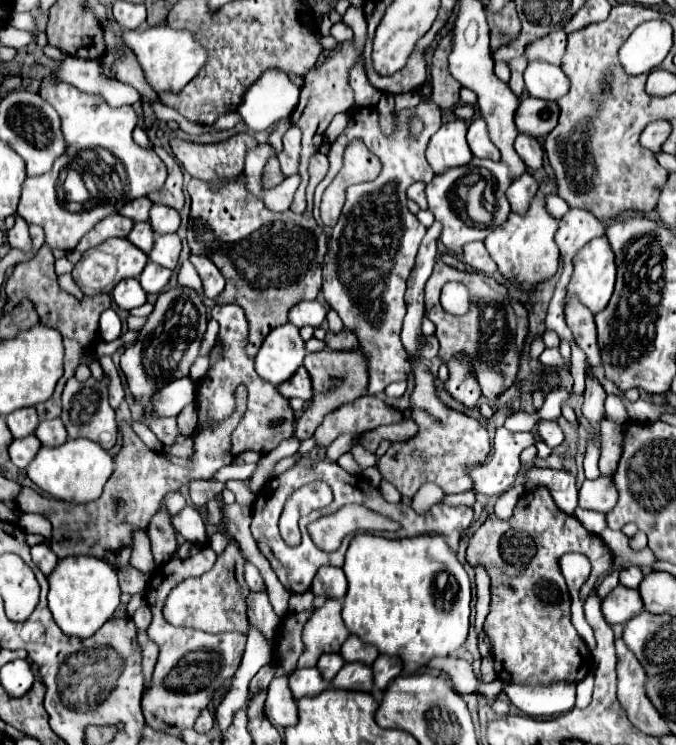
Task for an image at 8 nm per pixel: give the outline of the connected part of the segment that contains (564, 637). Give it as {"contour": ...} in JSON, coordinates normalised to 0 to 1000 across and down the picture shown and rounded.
{"contour":[[[794,654],[791,659],[771,664],[759,694],[750,699],[723,691],[720,699],[694,723],[691,756],[697,761],[717,761],[720,772],[726,774],[726,820],[714,836],[714,844],[726,860],[726,882],[732,890],[735,909],[744,917],[786,917],[786,919],[821,917],[821,914],[854,917],[865,911],[865,906],[874,901],[874,874],[854,852],[842,831],[845,801],[827,764],[827,750],[836,742],[862,742],[871,748],[874,769],[857,793],[857,803],[864,807],[880,789],[889,772],[904,764],[907,745],[886,718],[871,715],[857,702],[854,694],[833,689],[821,678],[809,654]]]}

